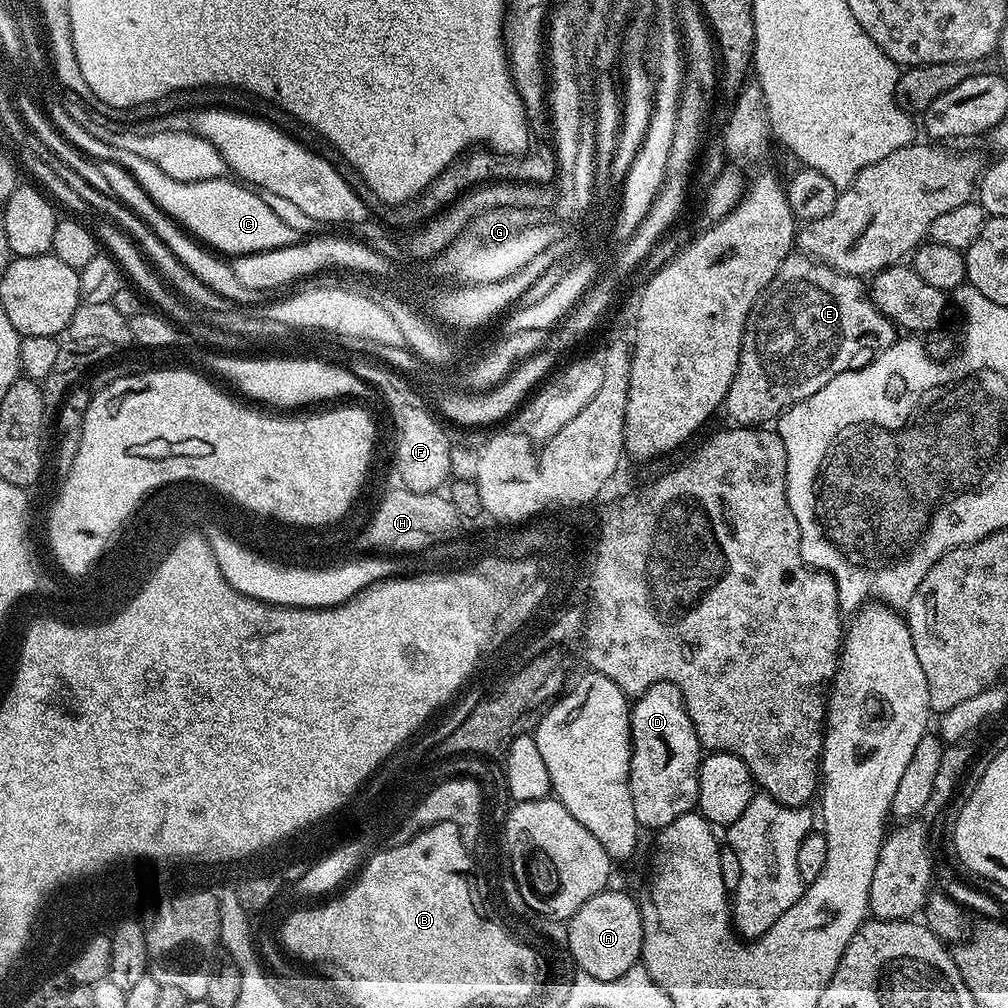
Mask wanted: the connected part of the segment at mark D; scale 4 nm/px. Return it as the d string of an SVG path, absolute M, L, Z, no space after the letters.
M658 682L635 697L630 719L632 757L628 781L630 798L634 798L634 818L641 829L659 830L698 805L698 774L702 759L700 739L694 730L694 722L690 722L678 686L670 682Z

